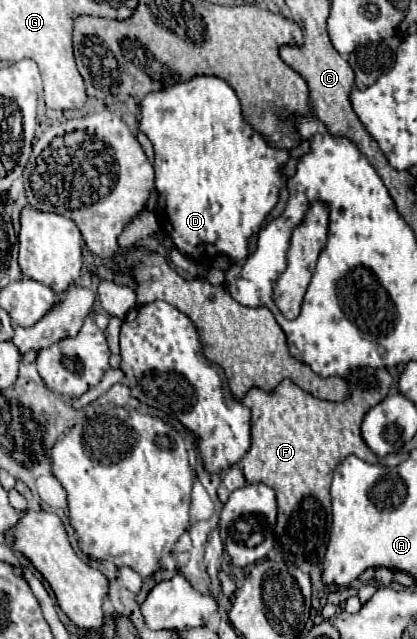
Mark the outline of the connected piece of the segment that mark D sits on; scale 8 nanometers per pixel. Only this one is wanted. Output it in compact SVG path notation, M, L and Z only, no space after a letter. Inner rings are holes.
M197 76L189 82L179 82L167 90L145 96L141 102L139 130L145 132L153 144L155 189L165 202L165 216L171 224L167 232L177 250L191 258L199 254L205 264L215 256L227 256L237 266L245 264L249 238L261 230L261 224L279 202L281 188L287 186L281 166L289 160L289 152L267 144L245 120L233 88L215 76Z

